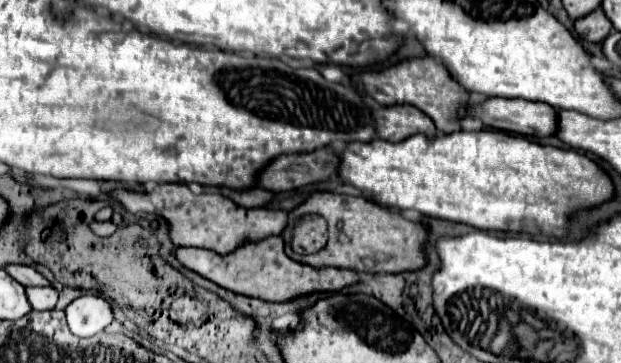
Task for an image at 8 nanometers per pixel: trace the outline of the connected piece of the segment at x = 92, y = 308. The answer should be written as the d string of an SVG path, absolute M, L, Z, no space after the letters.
M82 295L66 307L68 327L78 337L94 337L112 323L110 303L98 295Z

